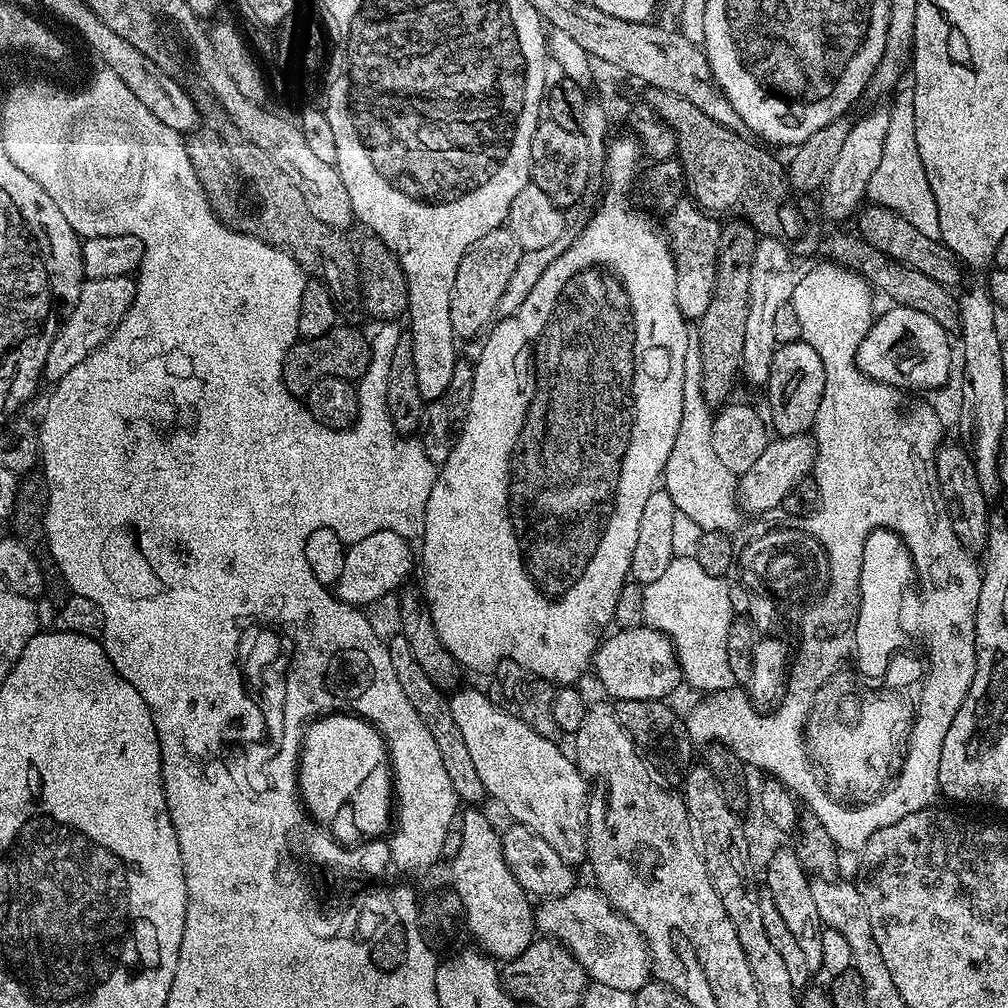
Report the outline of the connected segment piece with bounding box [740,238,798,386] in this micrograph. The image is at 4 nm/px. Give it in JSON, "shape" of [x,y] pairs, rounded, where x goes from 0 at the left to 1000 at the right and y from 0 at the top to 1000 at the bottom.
{"shape":[[[754,236],[748,248],[748,264],[744,268],[744,300],[740,312],[740,339],[736,339],[737,376],[746,381],[761,382],[764,375],[764,359],[768,359],[771,339],[768,335],[768,314],[778,302],[783,301],[792,277],[792,270],[786,267],[787,251],[782,251],[783,243],[769,236]]]}

